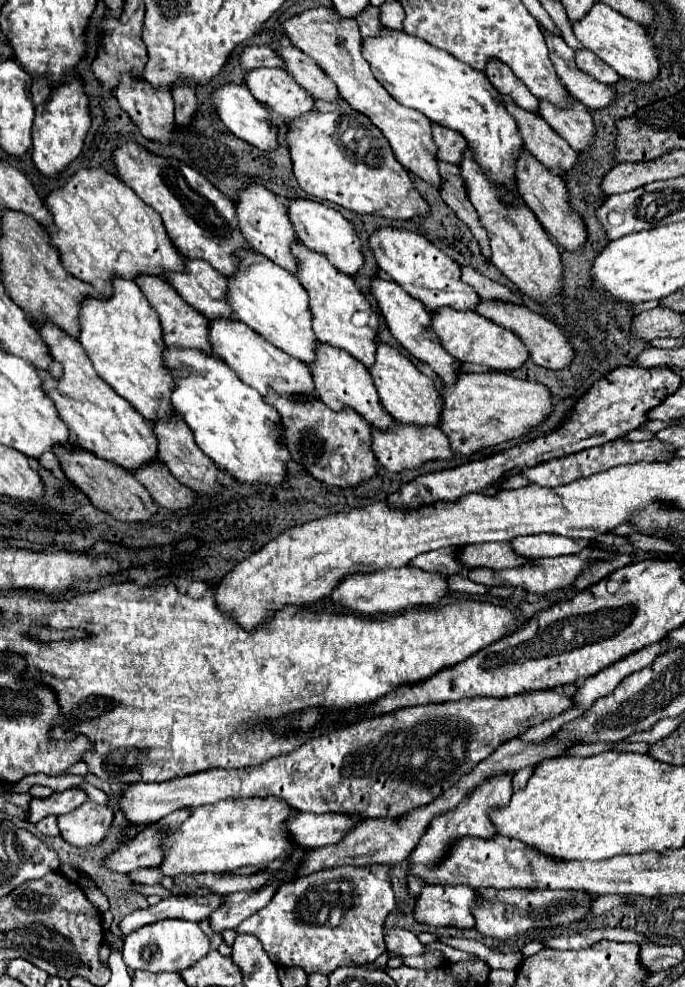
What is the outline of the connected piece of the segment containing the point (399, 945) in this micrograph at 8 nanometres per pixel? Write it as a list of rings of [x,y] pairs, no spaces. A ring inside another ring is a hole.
[[[389,928],[383,938],[389,952],[399,952],[401,956],[419,956],[425,952],[425,946],[417,940],[417,936],[403,928]]]

